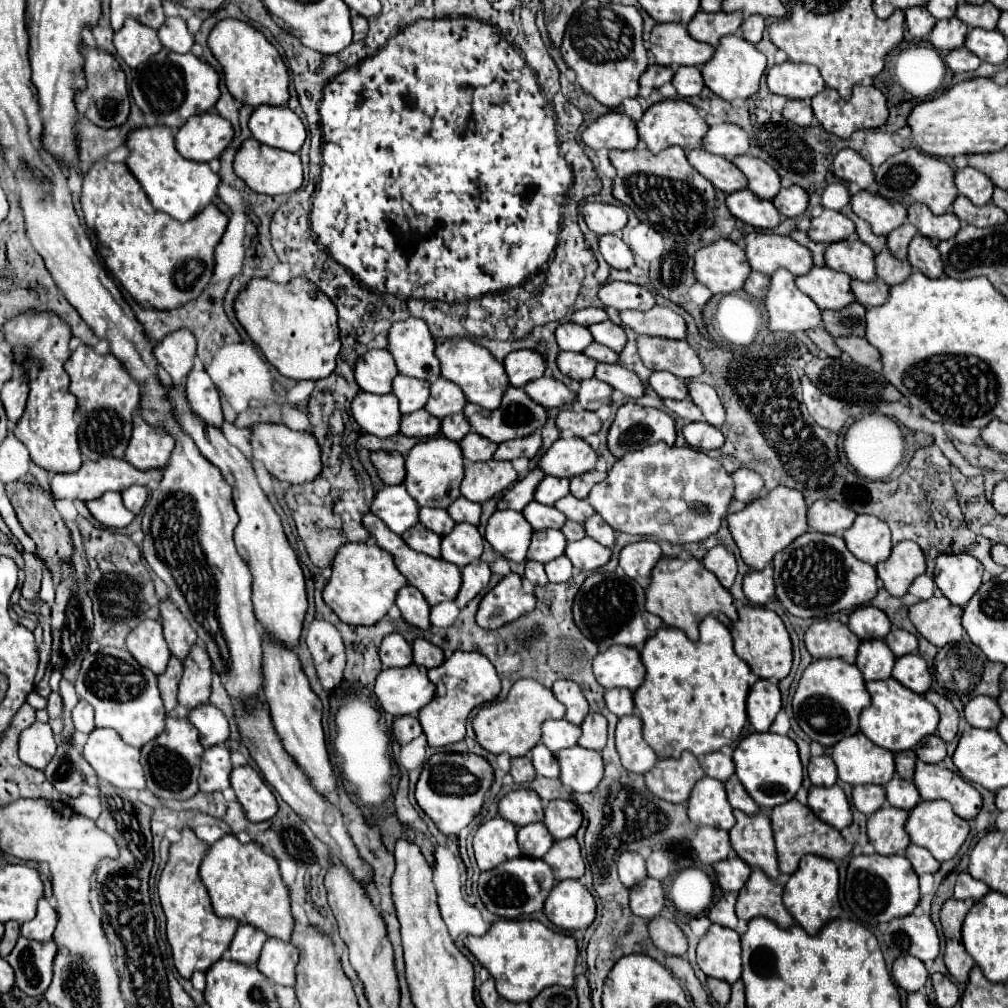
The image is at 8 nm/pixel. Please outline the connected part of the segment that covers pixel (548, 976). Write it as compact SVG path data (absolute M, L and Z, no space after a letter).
M495 921L481 937L465 937L469 953L491 973L497 991L507 1001L531 1001L549 985L571 987L577 961L577 943L571 935L551 931L539 921Z

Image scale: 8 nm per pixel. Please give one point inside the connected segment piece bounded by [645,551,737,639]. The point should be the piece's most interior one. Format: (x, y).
(681, 591)

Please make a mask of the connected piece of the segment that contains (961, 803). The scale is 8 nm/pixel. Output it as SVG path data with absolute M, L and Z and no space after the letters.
M917 761L913 783L919 789L923 801L945 799L953 805L953 811L965 821L971 821L981 811L983 799L979 791L963 777L941 765Z

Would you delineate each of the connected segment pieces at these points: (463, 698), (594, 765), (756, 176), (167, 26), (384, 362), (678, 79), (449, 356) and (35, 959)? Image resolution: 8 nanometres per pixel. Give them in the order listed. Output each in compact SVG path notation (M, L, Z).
M455 651L441 667L429 669L429 679L437 691L433 701L419 711L419 723L429 747L445 747L449 743L461 741L465 737L465 723L469 713L483 703L491 703L501 691L501 681L495 673L495 667L477 651Z
M575 745L557 751L555 757L561 767L559 779L569 791L589 793L603 779L603 759L597 751L589 751Z
M739 155L733 157L733 163L747 177L747 187L757 197L773 199L773 195L777 195L777 191L781 189L781 179L777 171L773 171L773 167L769 167L765 161L755 159L751 155Z
M179 17L167 19L163 23L163 27L159 29L159 39L161 39L163 47L173 49L177 53L189 53L193 43L195 43L195 37L187 29L187 23L183 19L179 19Z
M371 349L355 363L355 381L367 393L391 393L391 381L397 375L397 365L387 349Z
M679 67L671 79L673 87L681 97L699 95L703 89L703 79L699 67Z
M449 339L437 345L435 355L441 363L441 377L453 381L463 391L469 403L475 403L487 411L493 411L493 407L497 407L497 403L501 401L501 395L509 387L509 381L507 381L503 363L497 363L497 359L493 359L493 355L485 351L485 347L469 339Z
M19 937L15 949L7 957L7 963L15 969L15 985L31 997L43 995L51 985L55 955L55 941L39 943Z

